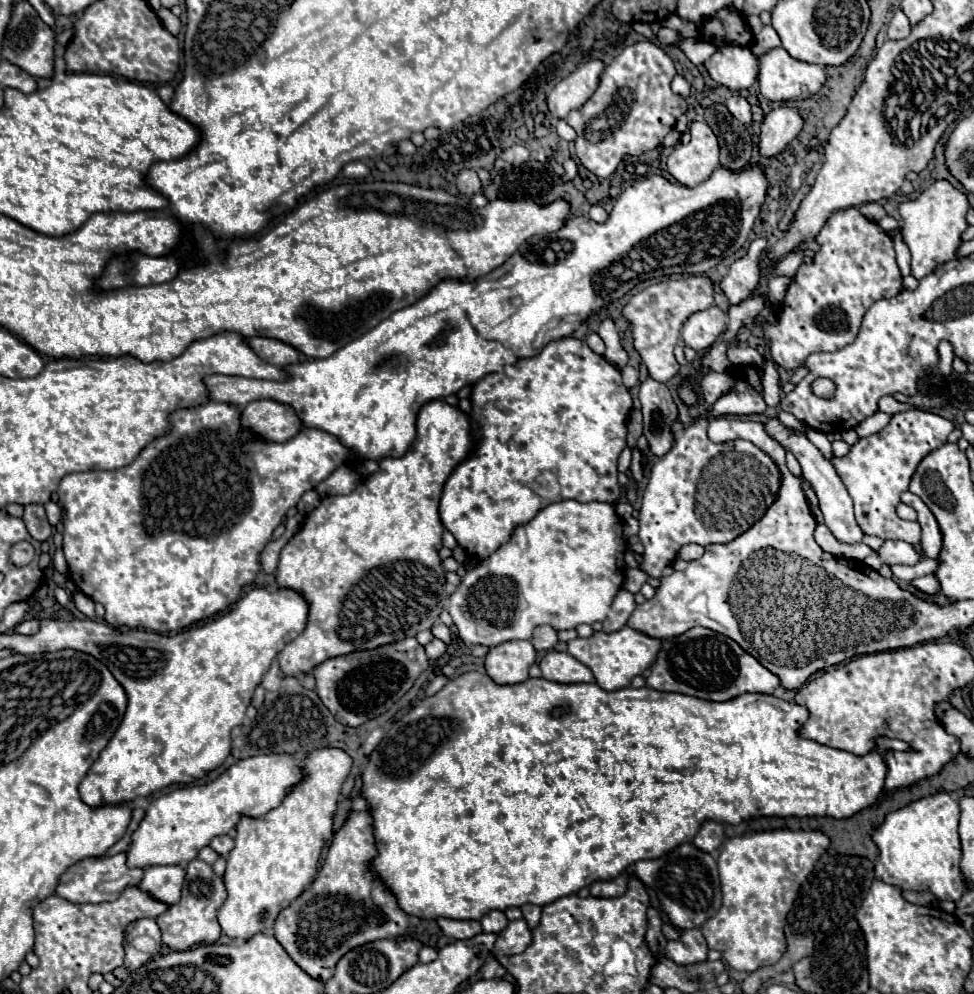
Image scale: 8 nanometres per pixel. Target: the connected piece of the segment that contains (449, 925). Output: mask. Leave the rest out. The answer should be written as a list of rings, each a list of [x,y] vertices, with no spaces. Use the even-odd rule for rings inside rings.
[[[439,918],[437,920],[443,934],[455,940],[467,940],[481,932],[481,924],[477,920],[453,920],[453,918]]]

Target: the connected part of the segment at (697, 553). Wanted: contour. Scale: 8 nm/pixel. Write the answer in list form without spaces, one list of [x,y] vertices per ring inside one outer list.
[[[685,544],[685,546],[679,550],[677,556],[683,558],[683,560],[697,560],[697,558],[703,556],[703,552],[705,552],[705,548],[699,546],[699,544]]]

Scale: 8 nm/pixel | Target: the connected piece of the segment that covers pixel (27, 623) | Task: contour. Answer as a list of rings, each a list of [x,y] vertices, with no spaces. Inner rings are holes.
[[[27,618],[27,620],[23,620],[23,622],[15,628],[17,634],[35,634],[37,630],[39,630],[39,618]]]

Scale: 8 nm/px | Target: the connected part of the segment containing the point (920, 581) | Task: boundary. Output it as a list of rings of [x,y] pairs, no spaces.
[[[931,574],[931,576],[923,576],[923,578],[917,578],[915,580],[915,588],[927,592],[927,594],[937,594],[939,592],[939,582],[937,578]]]

